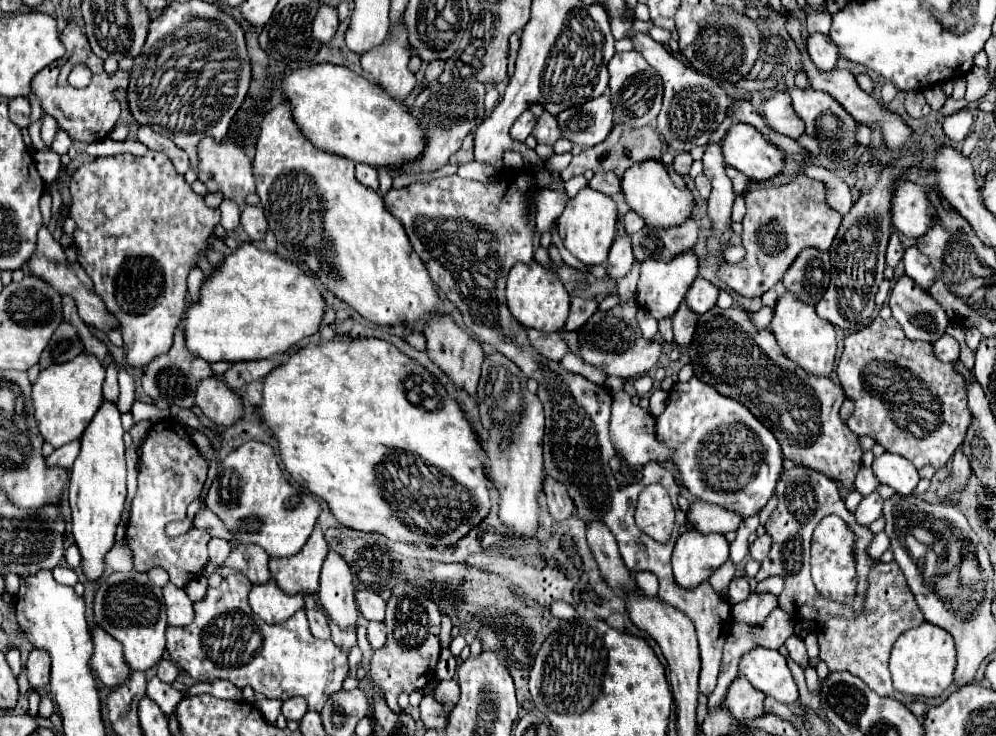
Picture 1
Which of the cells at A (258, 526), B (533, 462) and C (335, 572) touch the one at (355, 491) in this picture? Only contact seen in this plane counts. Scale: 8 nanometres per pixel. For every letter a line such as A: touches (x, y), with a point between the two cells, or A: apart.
A: touches (298, 486)
B: touches (486, 468)
C: apart

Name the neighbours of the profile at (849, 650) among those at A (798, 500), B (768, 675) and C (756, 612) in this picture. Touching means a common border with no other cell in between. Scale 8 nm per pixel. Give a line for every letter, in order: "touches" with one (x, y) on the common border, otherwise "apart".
A: touches (863, 605)
B: apart
C: apart

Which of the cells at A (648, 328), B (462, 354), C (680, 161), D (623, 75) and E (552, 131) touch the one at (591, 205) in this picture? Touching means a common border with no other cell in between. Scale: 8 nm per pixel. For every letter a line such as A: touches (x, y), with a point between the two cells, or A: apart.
A: apart
B: apart
C: apart
D: apart
E: apart

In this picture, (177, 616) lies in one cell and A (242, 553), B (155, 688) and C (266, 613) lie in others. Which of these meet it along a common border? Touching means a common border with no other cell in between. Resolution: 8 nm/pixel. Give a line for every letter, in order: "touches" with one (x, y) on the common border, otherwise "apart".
A: apart
B: apart
C: apart

